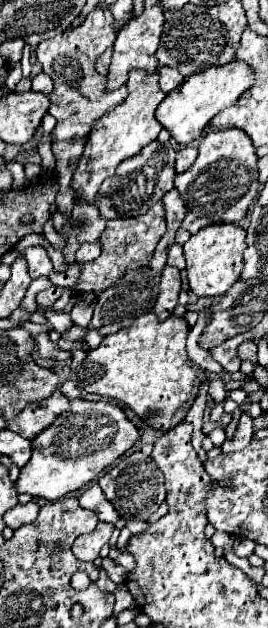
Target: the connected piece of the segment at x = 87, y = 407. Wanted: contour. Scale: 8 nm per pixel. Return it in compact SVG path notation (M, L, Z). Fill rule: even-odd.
M74 399L70 401L70 409L62 413L46 429L46 433L40 433L40 437L32 441L32 457L20 471L16 491L56 501L66 493L82 489L86 483L98 477L104 467L112 465L138 439L140 429L126 417L126 413L118 405Z

